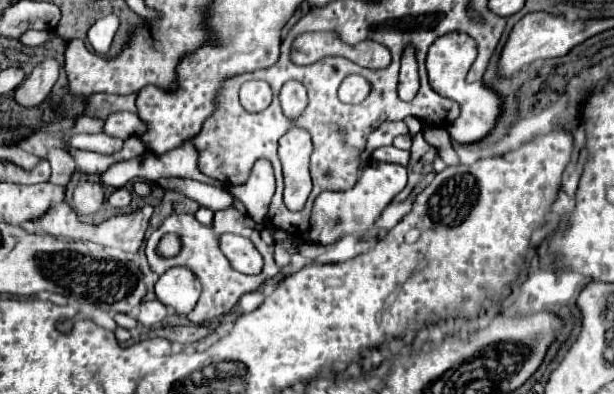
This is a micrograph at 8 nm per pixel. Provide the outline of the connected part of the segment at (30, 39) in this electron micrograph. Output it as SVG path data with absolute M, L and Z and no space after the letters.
M26 31L26 33L20 37L20 41L22 41L24 45L28 45L28 47L34 47L34 45L42 45L42 43L46 43L46 41L54 39L54 37L58 37L56 31Z

